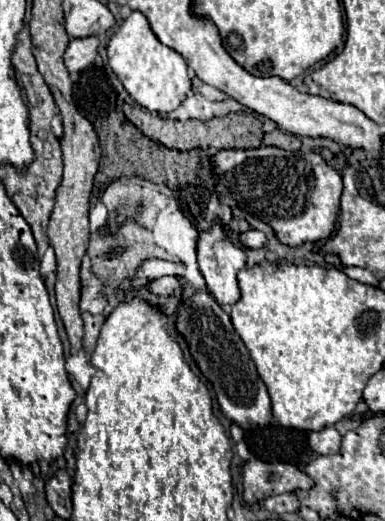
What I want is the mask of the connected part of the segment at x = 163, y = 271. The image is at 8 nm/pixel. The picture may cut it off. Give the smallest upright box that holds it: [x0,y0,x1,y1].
[121,260,185,290]

